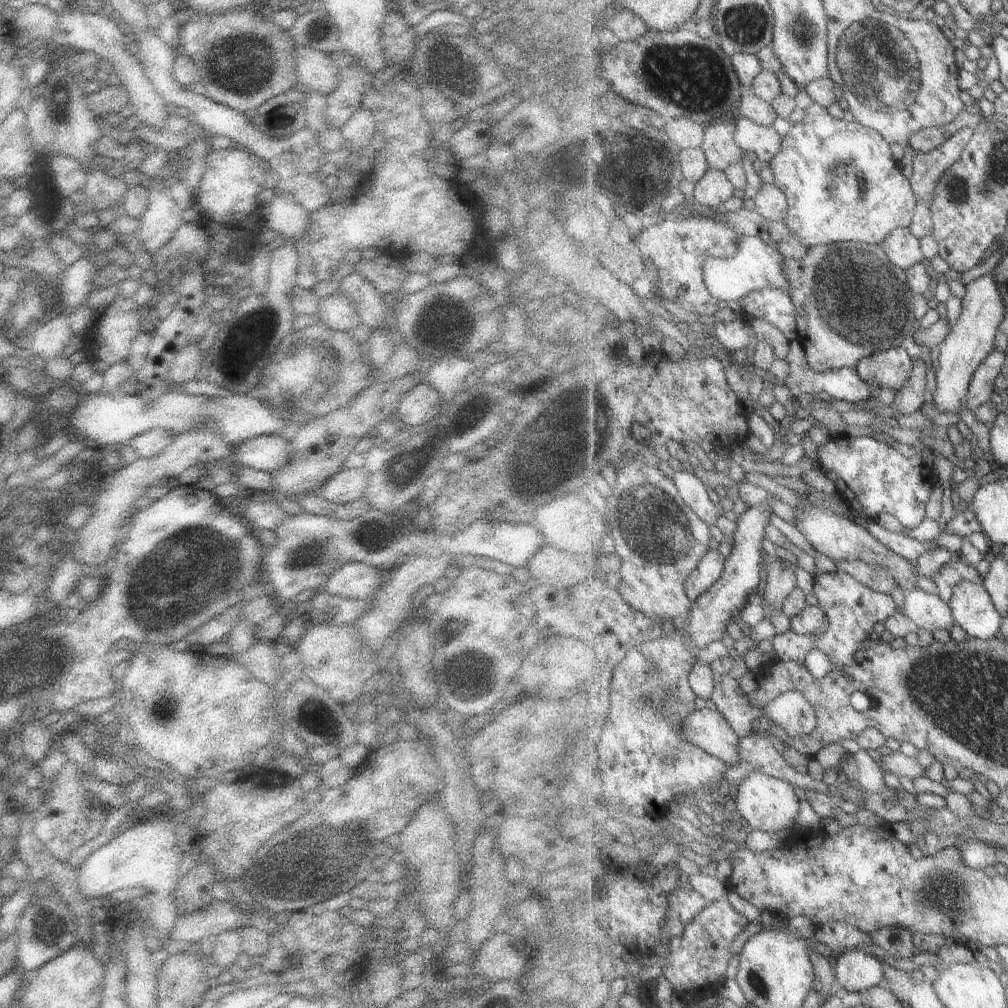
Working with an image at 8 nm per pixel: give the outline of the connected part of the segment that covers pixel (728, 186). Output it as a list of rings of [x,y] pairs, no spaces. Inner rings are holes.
[[[712,169],[706,176],[697,182],[693,198],[701,205],[716,208],[728,202],[736,192],[736,185],[730,180],[726,171]]]

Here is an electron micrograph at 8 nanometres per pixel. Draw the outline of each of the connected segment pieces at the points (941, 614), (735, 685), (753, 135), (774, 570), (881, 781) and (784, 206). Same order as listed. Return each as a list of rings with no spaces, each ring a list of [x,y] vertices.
[[[920,588],[908,592],[904,611],[921,628],[934,634],[944,629],[951,631],[958,625],[951,604],[946,599]]]
[[[715,675],[716,688],[711,704],[720,709],[732,728],[743,738],[752,735],[754,722],[761,712],[752,704],[748,693],[742,690],[740,680],[730,675]]]
[[[739,116],[737,121],[737,143],[745,150],[746,155],[757,156],[764,164],[782,150],[784,138],[774,125],[761,125],[756,121]]]
[[[777,558],[770,565],[766,583],[758,600],[765,610],[766,619],[769,619],[768,608],[774,610],[774,614],[783,612],[786,599],[798,588],[798,576],[796,568],[798,564],[792,564],[784,559]]]
[[[856,748],[855,760],[857,766],[859,768],[859,784],[860,788],[864,792],[874,792],[874,793],[881,793],[884,794],[890,788],[888,784],[886,784],[886,774],[885,770],[882,768],[881,764],[877,761],[877,756],[869,752],[864,748]]]
[[[776,183],[763,185],[754,198],[756,210],[766,218],[784,221],[789,213],[789,200],[786,193]]]

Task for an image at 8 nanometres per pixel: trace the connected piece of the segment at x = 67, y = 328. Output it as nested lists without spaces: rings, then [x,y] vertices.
[[[68,316],[53,318],[34,330],[30,348],[31,357],[38,355],[50,361],[61,357],[64,348],[70,344],[74,336]]]

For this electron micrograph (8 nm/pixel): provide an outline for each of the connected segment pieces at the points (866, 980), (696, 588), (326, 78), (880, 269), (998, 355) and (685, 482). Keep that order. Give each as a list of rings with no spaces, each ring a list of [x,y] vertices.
[[[850,949],[837,960],[837,981],[851,991],[866,991],[880,984],[888,966],[882,958]]]
[[[714,550],[704,556],[700,566],[687,580],[687,591],[695,602],[723,578],[726,567],[727,558],[722,552]]]
[[[297,46],[296,72],[303,88],[316,90],[325,98],[338,88],[340,71],[327,52]]]
[[[846,241],[843,243],[816,245],[810,251],[809,256],[805,259],[796,260],[786,258],[785,265],[787,266],[786,270],[788,271],[789,277],[792,281],[791,295],[797,304],[797,311],[799,312],[797,315],[800,333],[798,339],[803,342],[811,365],[820,372],[825,373],[844,367],[857,369],[862,360],[875,355],[876,353],[887,351],[894,347],[900,347],[902,346],[902,342],[906,342],[908,336],[914,336],[914,334],[920,332],[920,316],[916,316],[917,294],[911,287],[909,276],[907,275],[907,269],[903,269],[894,264],[881,244]]]
[[[996,350],[988,357],[983,366],[975,374],[971,384],[971,391],[967,396],[968,409],[976,412],[982,408],[996,392],[996,380],[1006,366],[1006,352]]]
[[[681,470],[675,474],[674,482],[678,485],[681,495],[686,499],[692,510],[695,510],[702,520],[709,522],[712,526],[718,524],[720,515],[724,510],[710,496],[707,490],[708,483],[694,473]]]

